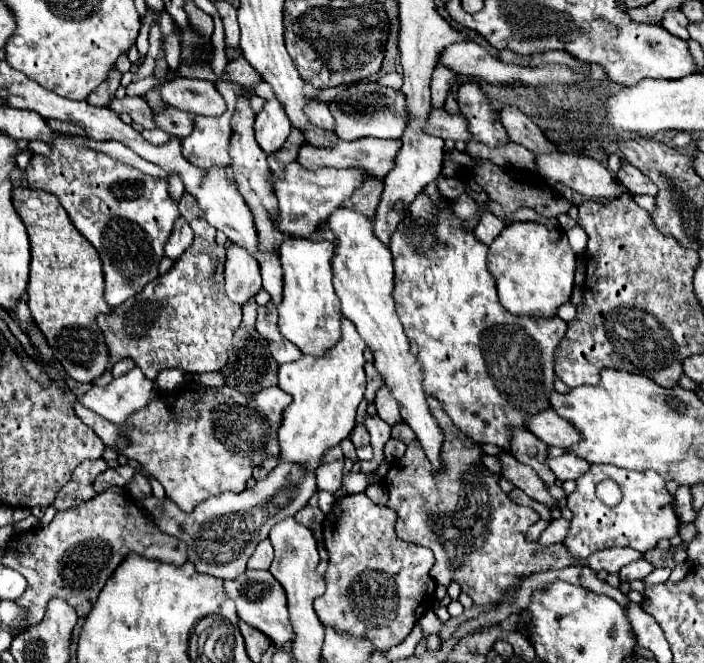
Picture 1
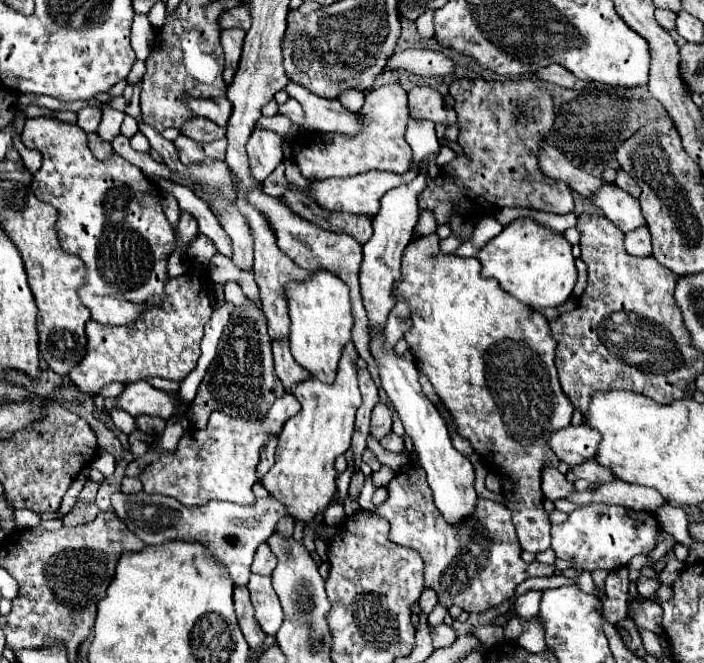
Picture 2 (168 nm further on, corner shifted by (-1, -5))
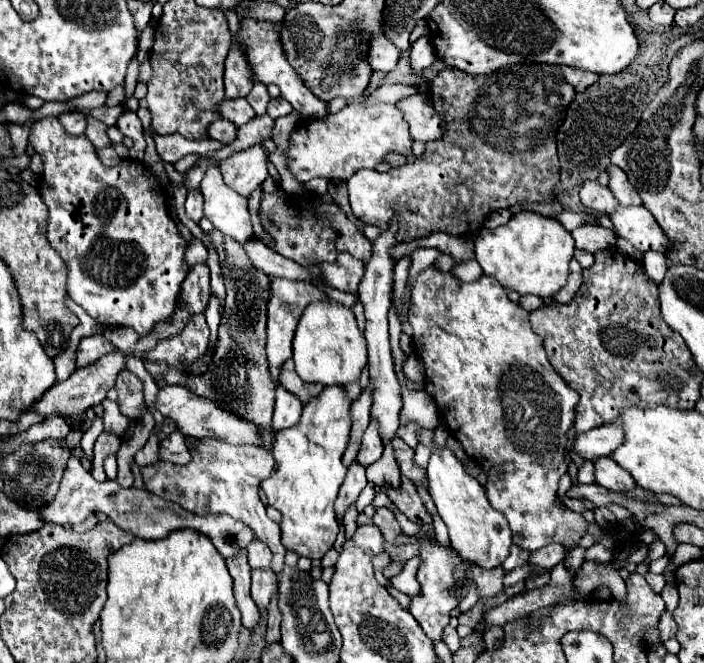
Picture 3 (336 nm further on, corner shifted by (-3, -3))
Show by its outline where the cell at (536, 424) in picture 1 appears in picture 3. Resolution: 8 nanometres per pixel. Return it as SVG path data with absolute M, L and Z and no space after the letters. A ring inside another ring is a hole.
M607 423L595 427L575 441L575 451L585 461L597 461L599 457L609 457L623 443L623 427L617 423Z

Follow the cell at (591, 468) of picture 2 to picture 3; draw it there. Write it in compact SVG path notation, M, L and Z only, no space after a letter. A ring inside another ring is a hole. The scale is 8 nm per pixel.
M601 457L595 461L595 481L605 489L619 493L627 493L637 487L631 473L623 471L621 465L617 465L611 457Z

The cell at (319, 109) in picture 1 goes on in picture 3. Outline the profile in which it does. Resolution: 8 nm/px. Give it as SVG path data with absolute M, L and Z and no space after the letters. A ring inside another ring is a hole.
M277 97L277 99L271 99L269 105L267 105L267 115L271 115L273 119L279 119L283 115L289 115L291 113L291 103L283 97Z

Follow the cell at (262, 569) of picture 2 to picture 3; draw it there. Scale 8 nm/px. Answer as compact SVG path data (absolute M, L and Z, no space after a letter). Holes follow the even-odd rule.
M255 539L255 541L251 541L247 551L249 551L249 565L251 565L251 569L269 569L269 565L271 565L271 551L269 551L267 545L263 545L259 539Z

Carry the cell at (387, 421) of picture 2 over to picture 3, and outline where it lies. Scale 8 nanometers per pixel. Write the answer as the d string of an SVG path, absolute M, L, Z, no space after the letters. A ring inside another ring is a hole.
M371 421L371 425L367 427L367 431L365 431L365 435L363 435L357 461L359 461L359 465L369 467L371 463L375 463L375 461L381 457L381 453L383 453L381 437L379 437L379 431L377 431L375 421Z

